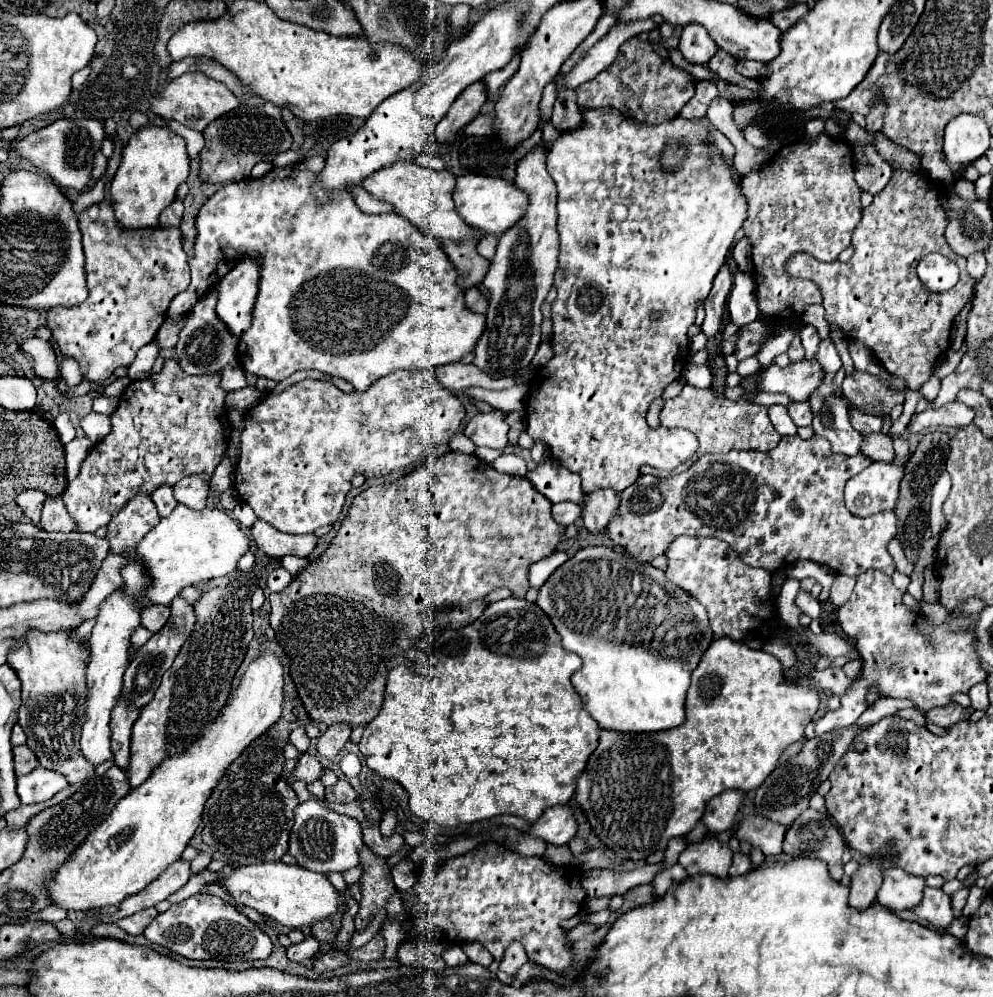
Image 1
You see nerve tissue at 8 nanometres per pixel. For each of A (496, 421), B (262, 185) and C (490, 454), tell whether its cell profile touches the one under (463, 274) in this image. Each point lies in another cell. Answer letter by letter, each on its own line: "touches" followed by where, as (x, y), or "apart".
A: apart
B: touches (452, 265)
C: apart

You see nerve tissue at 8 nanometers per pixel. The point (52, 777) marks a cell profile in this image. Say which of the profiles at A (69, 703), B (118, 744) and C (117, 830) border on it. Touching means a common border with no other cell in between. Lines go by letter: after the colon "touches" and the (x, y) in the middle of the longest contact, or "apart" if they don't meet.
A: touches (56, 772)
B: apart
C: apart

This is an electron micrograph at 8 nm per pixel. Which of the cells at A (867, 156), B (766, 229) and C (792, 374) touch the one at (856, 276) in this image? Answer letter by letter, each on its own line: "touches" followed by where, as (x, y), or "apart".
A: touches (887, 185)
B: touches (803, 278)
C: apart

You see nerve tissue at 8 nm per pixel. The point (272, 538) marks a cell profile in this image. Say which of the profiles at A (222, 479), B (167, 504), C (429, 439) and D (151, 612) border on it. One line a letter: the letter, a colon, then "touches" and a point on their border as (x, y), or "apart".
A: apart
B: apart
C: touches (281, 530)
D: apart

